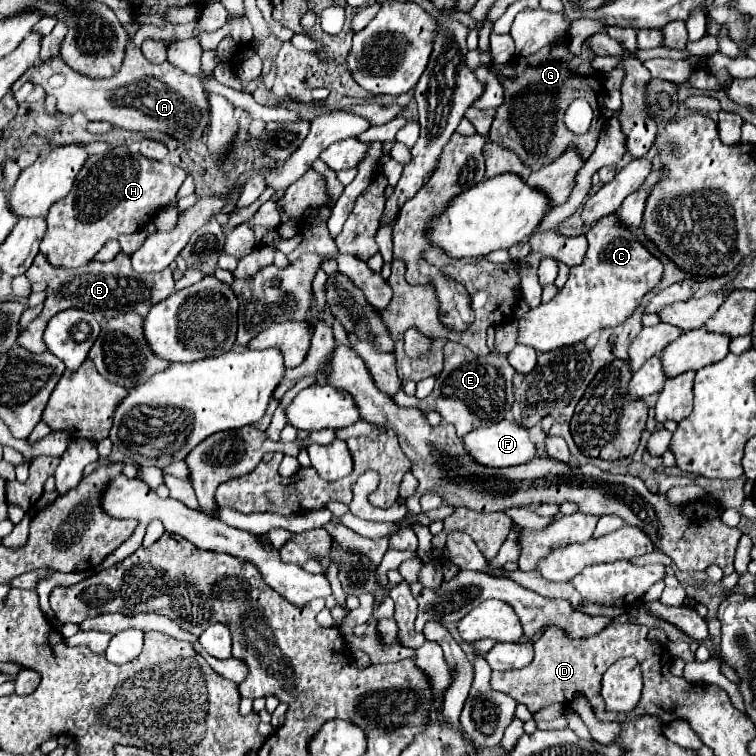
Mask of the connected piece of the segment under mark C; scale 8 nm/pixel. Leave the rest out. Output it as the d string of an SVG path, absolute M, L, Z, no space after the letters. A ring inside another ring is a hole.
M616 211L600 217L588 229L586 239L588 251L580 265L570 267L564 289L552 301L538 305L520 317L518 343L530 345L536 351L554 351L580 343L596 329L624 323L642 303L644 295L662 281L662 261L636 239L634 229L626 227Z

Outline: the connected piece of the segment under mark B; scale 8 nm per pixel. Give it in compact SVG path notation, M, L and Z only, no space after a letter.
M122 251L112 261L92 261L84 267L78 267L78 269L54 267L43 254L39 253L24 275L30 283L36 283L36 281L46 281L48 283L44 309L30 323L30 327L24 333L20 333L20 337L18 337L18 343L24 349L28 349L30 353L48 351L48 347L42 339L44 329L46 329L50 317L64 311L64 309L70 309L70 307L88 309L88 311L98 313L106 319L112 319L120 313L130 313L130 311L138 313L140 317L146 317L152 305L164 301L166 297L170 297L174 293L174 279L172 279L170 269L164 269L164 271L158 271L158 273L136 273L130 265L130 257Z

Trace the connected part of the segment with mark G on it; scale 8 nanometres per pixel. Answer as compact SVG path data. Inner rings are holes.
M564 39L542 47L530 57L514 57L510 59L510 63L514 65L514 71L518 75L498 77L500 85L504 87L504 103L496 109L488 139L506 149L512 149L532 171L538 171L544 165L552 163L564 153L568 145L578 145L580 149L584 149L584 157L588 159L596 147L602 125L610 117L620 117L620 109L604 109L606 89L602 85L600 75L596 75L596 71L586 65L588 61L578 55L572 55L568 41ZM574 63L578 65L578 69L572 67ZM576 97L588 99L590 107L594 109L594 123L590 123L590 129L584 135L572 133L564 123L564 113Z

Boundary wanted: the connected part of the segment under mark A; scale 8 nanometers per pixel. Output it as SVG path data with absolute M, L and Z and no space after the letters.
M134 45L126 49L126 59L116 77L106 81L92 81L72 71L60 57L54 57L42 65L30 67L18 81L34 81L44 87L48 95L56 97L60 113L84 111L90 121L108 121L114 127L132 131L166 131L172 137L186 141L188 137L202 137L208 117L208 103L204 97L204 85L198 77L184 73L170 61L152 63Z

